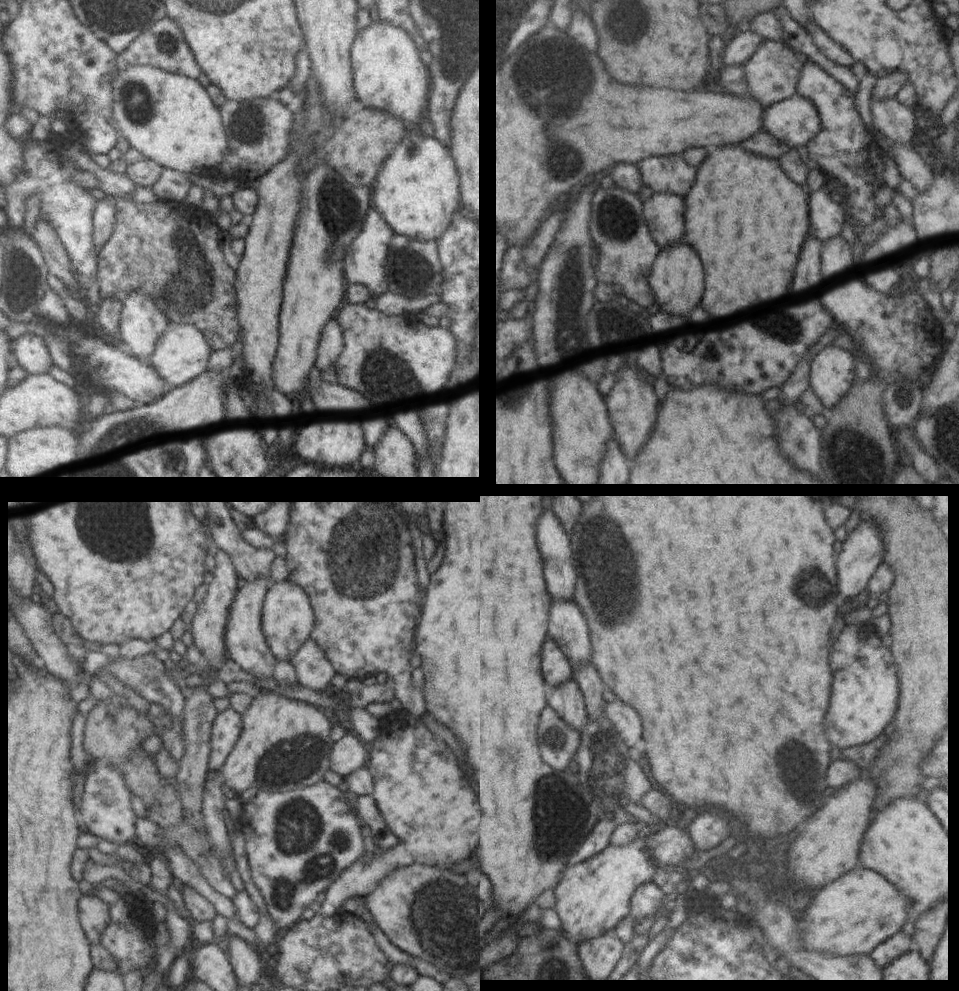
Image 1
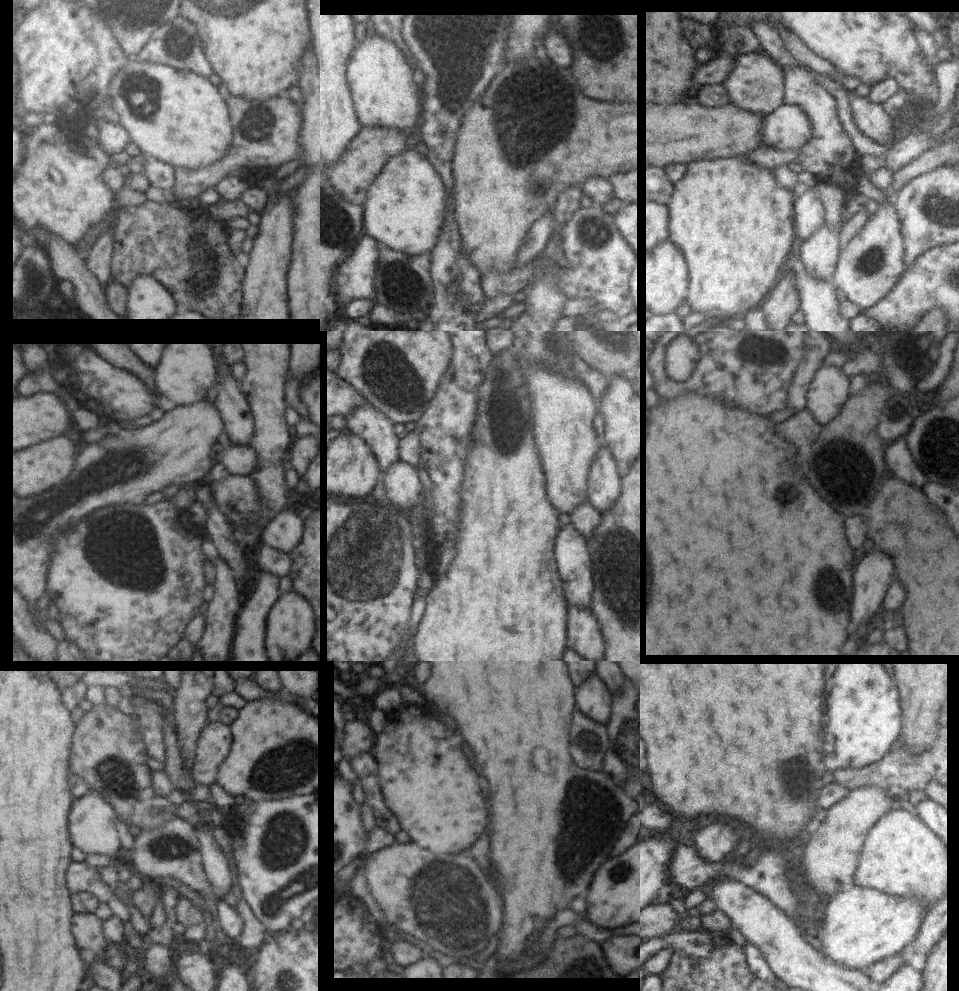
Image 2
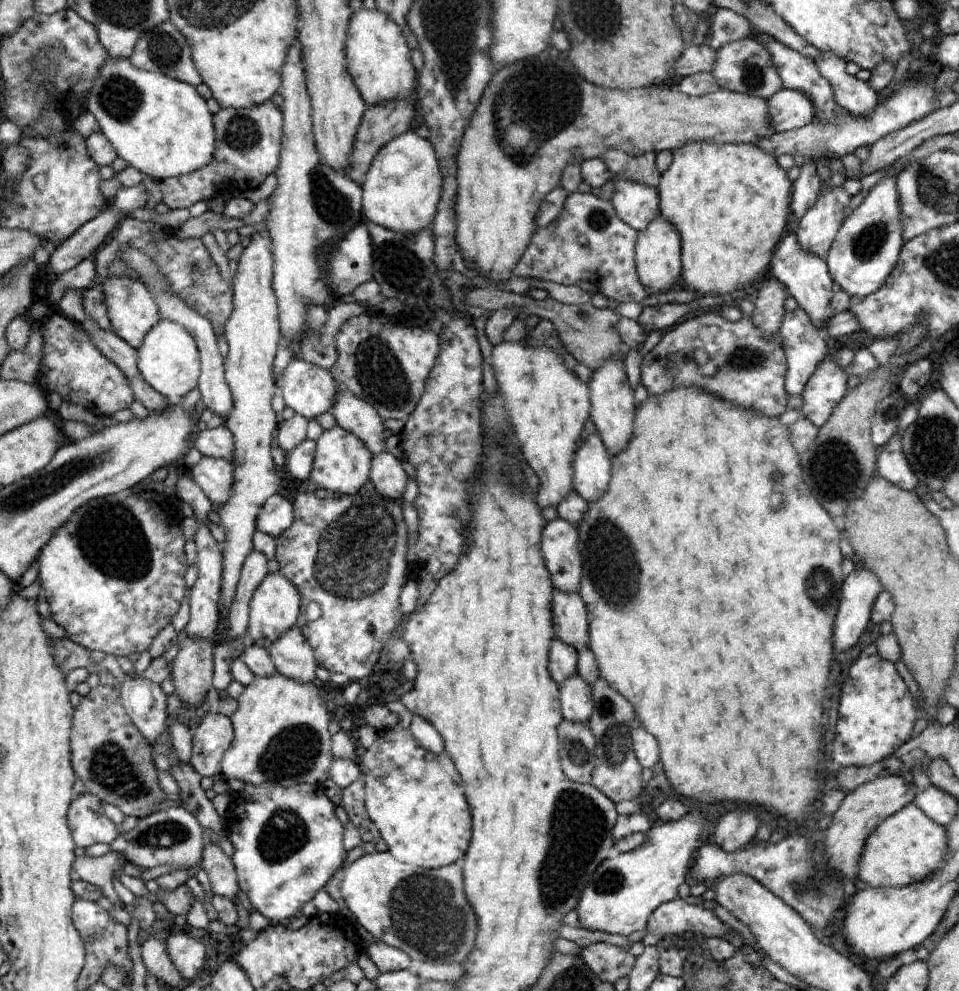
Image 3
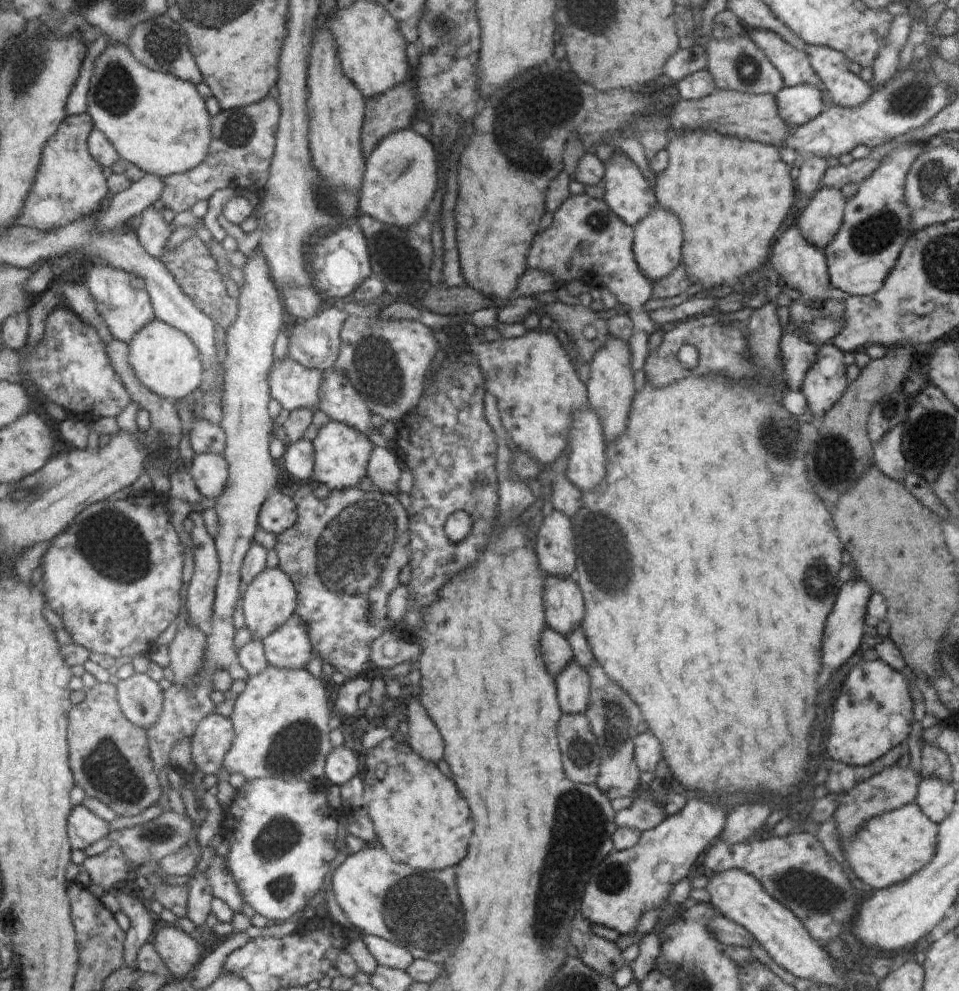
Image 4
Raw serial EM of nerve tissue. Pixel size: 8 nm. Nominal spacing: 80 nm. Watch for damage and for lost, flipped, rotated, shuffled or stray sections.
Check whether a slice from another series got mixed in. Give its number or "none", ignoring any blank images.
none

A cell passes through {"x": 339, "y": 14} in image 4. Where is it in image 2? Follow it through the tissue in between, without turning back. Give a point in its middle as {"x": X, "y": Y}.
{"x": 384, "y": 93}

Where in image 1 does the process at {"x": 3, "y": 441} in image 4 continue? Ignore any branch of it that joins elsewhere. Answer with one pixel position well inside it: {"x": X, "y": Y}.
{"x": 36, "y": 456}

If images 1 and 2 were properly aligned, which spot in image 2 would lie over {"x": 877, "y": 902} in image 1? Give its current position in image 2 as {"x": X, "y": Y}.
{"x": 878, "y": 919}

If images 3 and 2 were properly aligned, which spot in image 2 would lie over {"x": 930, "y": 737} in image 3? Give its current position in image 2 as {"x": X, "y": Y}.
{"x": 918, "y": 740}

